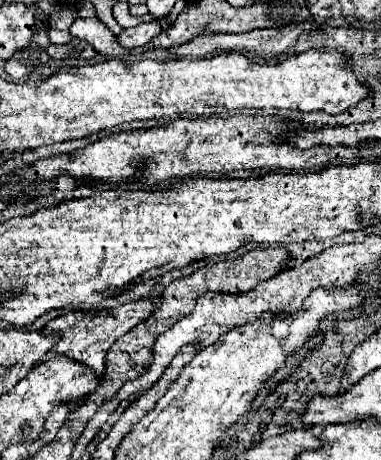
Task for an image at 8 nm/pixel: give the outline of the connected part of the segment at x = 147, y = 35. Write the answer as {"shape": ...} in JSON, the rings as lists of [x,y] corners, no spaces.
{"shape":[[[159,19],[155,23],[141,23],[131,29],[123,29],[119,35],[119,43],[123,47],[139,47],[149,43],[153,37],[157,37],[161,31],[165,31],[171,25],[169,19]]]}

